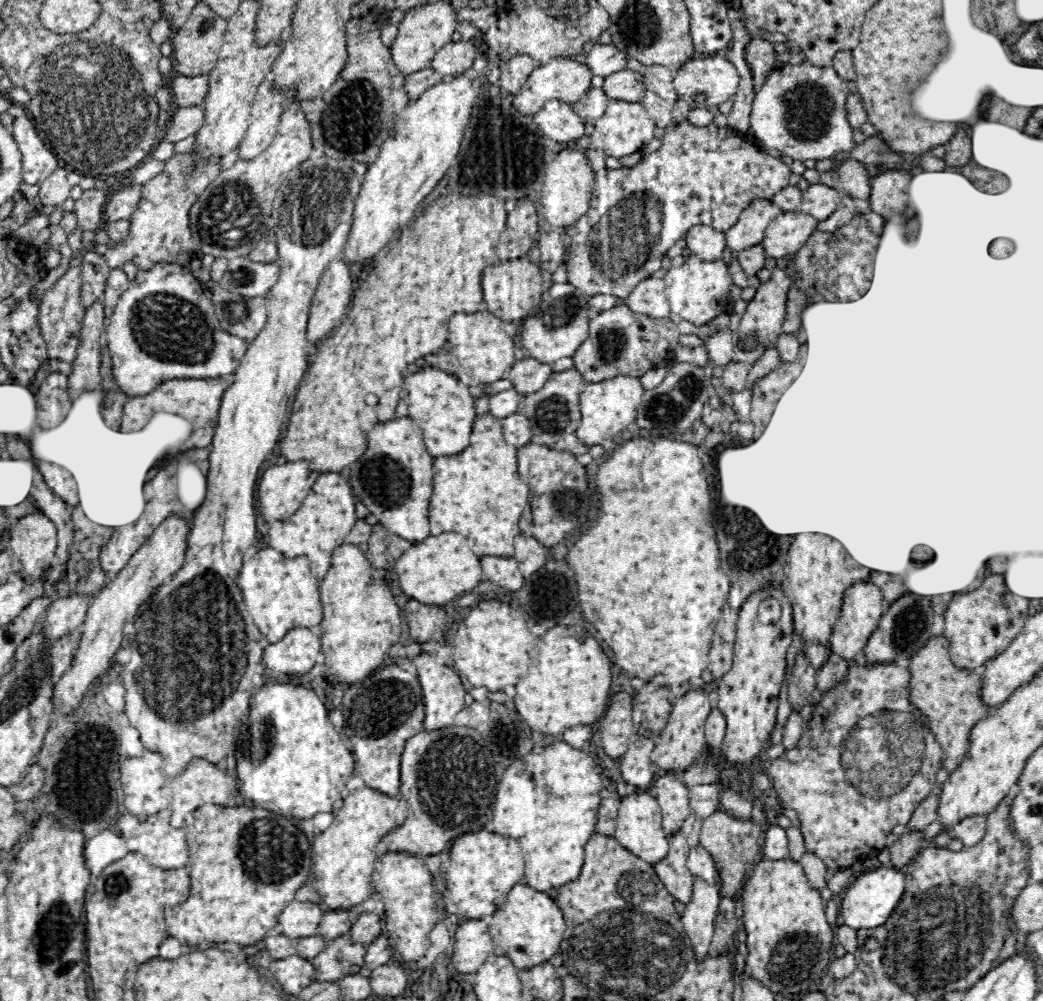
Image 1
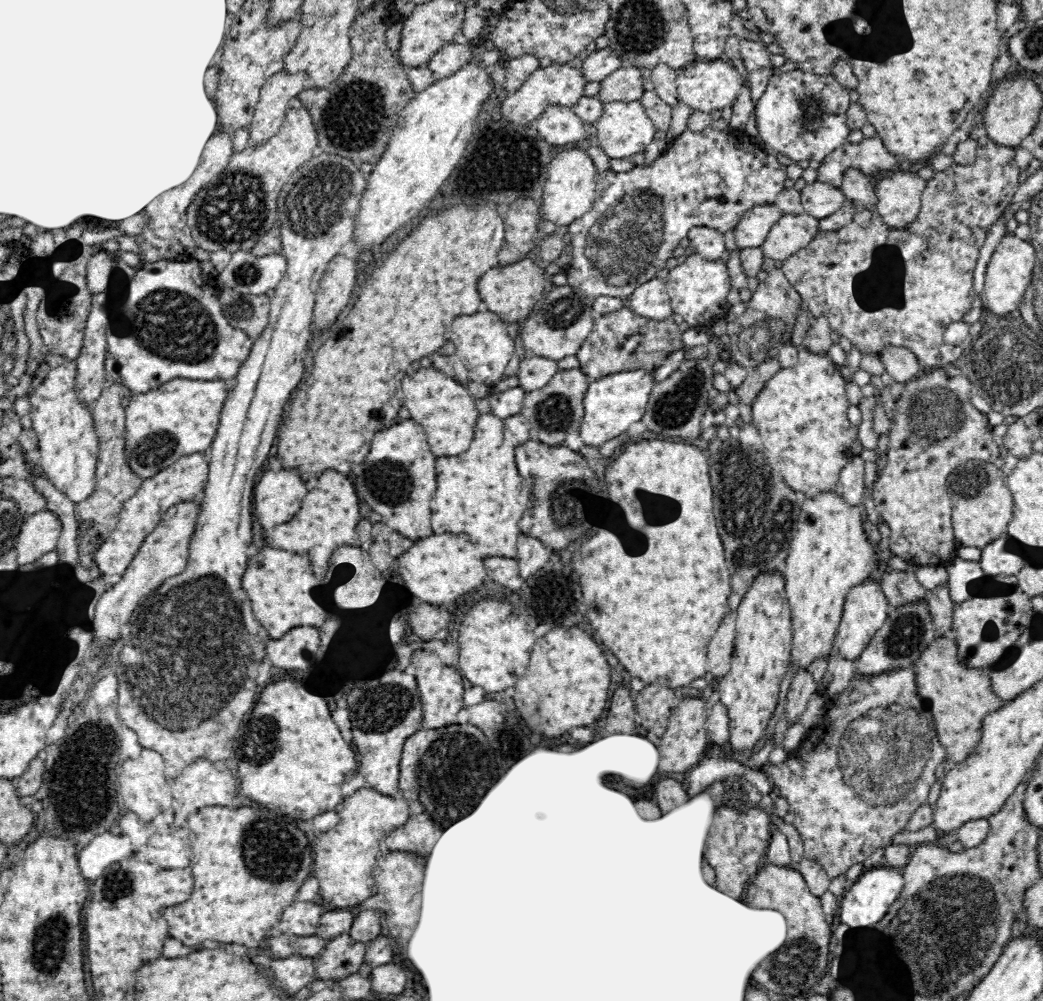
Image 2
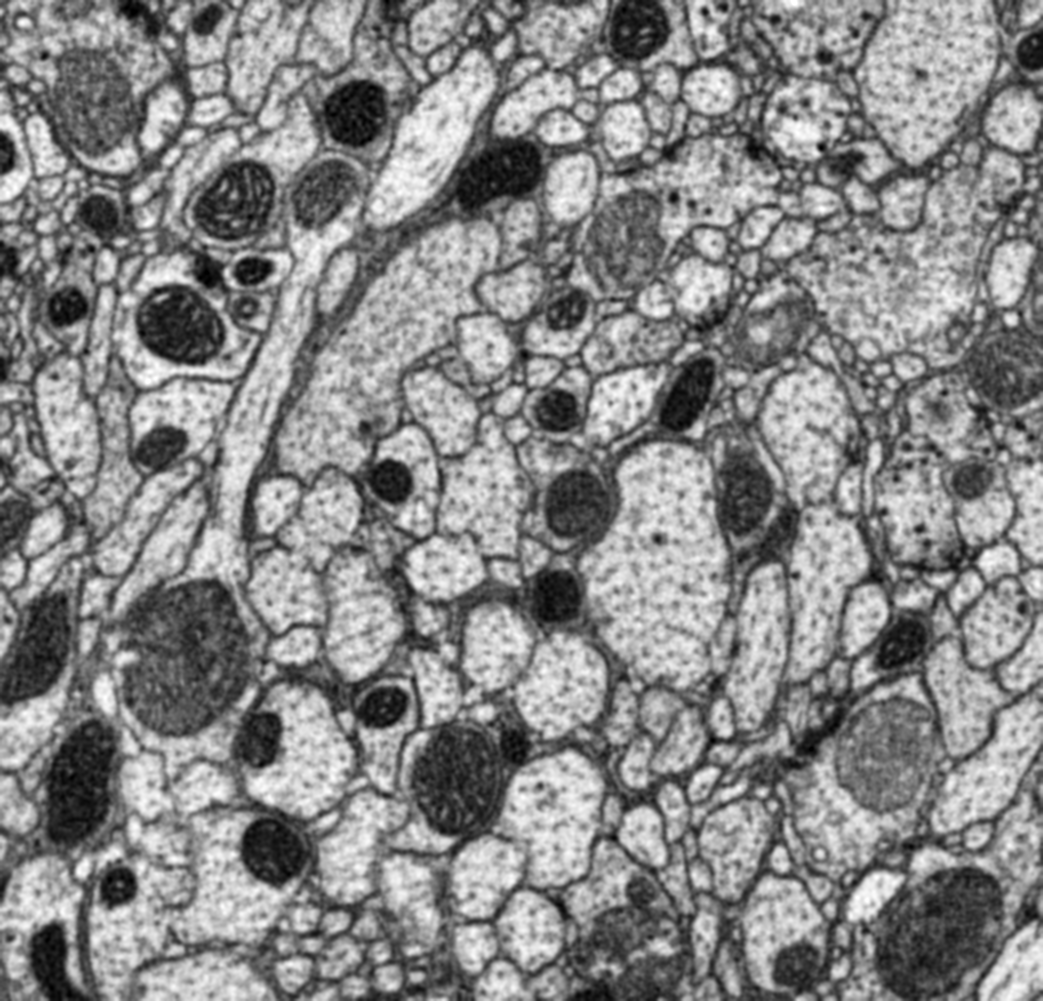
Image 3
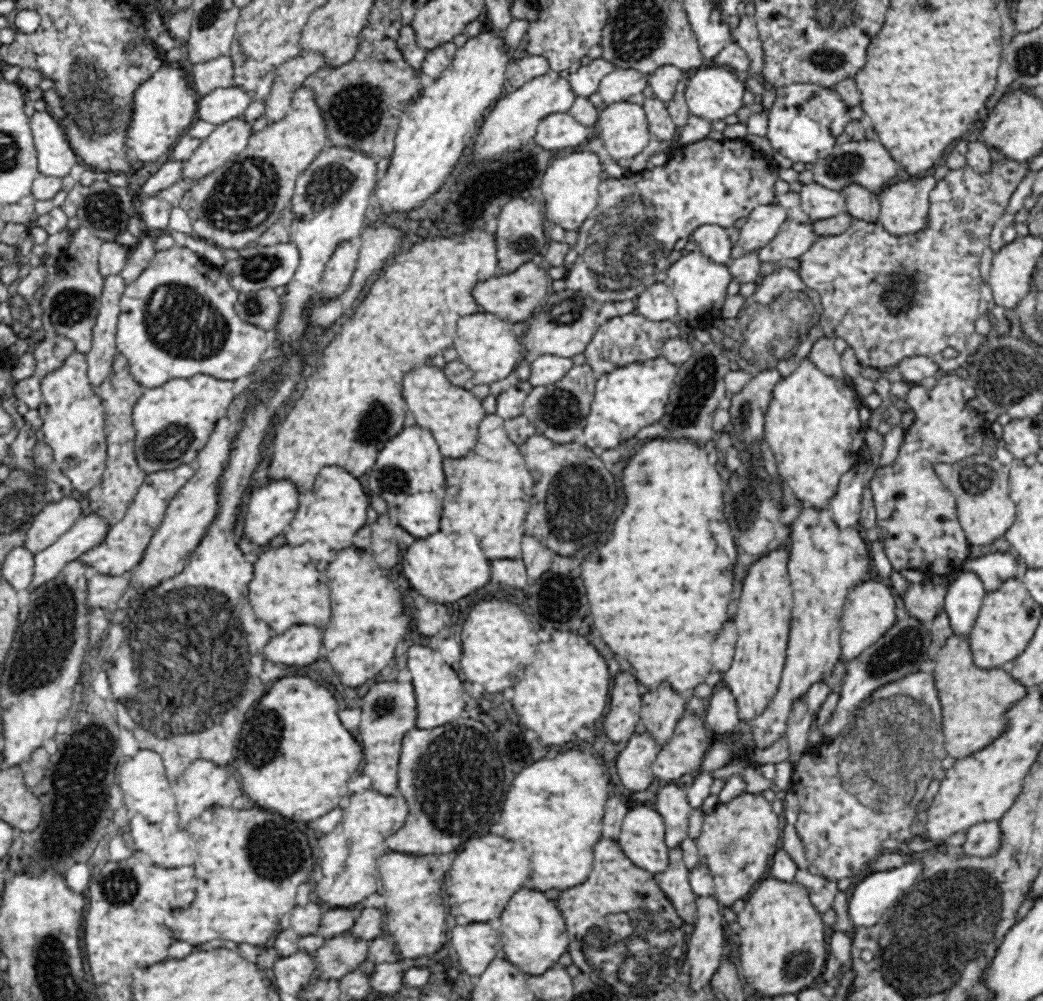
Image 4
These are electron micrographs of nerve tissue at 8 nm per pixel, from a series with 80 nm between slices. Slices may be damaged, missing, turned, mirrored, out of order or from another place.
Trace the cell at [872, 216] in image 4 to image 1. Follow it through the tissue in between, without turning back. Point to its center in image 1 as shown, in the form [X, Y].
[853, 175]

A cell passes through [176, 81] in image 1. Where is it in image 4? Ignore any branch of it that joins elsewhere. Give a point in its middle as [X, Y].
[218, 74]

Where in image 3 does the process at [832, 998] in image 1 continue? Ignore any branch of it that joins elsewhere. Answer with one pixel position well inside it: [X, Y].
[929, 950]

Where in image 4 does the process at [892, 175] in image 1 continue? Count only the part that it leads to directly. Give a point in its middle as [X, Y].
[904, 207]

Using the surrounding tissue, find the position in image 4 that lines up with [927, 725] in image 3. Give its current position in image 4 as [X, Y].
[927, 725]

